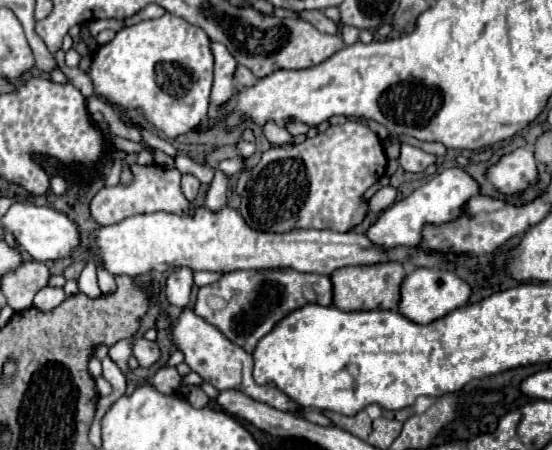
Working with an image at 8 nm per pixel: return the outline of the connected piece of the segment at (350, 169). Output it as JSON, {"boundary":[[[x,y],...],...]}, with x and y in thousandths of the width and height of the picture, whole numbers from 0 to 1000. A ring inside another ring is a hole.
{"boundary":[[[630,267],[616,280],[598,280],[569,307],[554,307],[547,320],[493,324],[478,338],[438,431],[435,476],[446,498],[467,516],[525,516],[533,507],[601,507],[605,516],[630,516],[659,489],[667,458],[656,436],[681,400],[696,391],[696,382],[699,342],[692,311],[667,280]]]}

